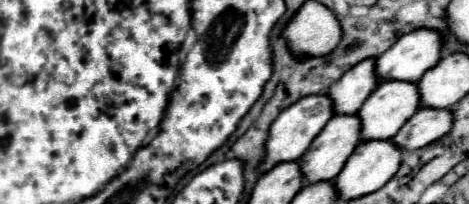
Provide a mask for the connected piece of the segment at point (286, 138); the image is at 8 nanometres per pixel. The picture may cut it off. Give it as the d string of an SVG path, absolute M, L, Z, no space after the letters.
M308 95L308 97L302 97L300 101L296 101L294 105L290 105L288 109L284 109L276 117L276 121L270 125L268 141L264 145L264 159L258 165L258 173L262 175L280 163L298 161L304 155L304 149L308 149L308 145L312 143L312 137L316 137L316 133L320 133L320 129L324 129L324 125L330 121L332 115L334 115L332 101L326 95Z

